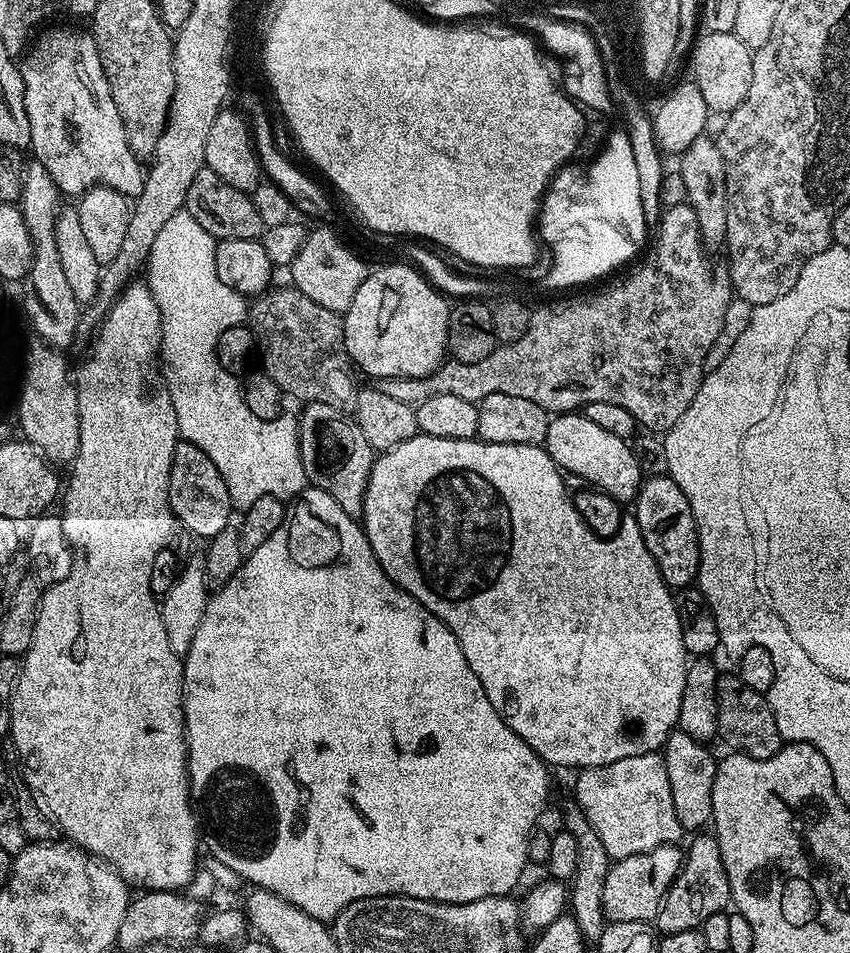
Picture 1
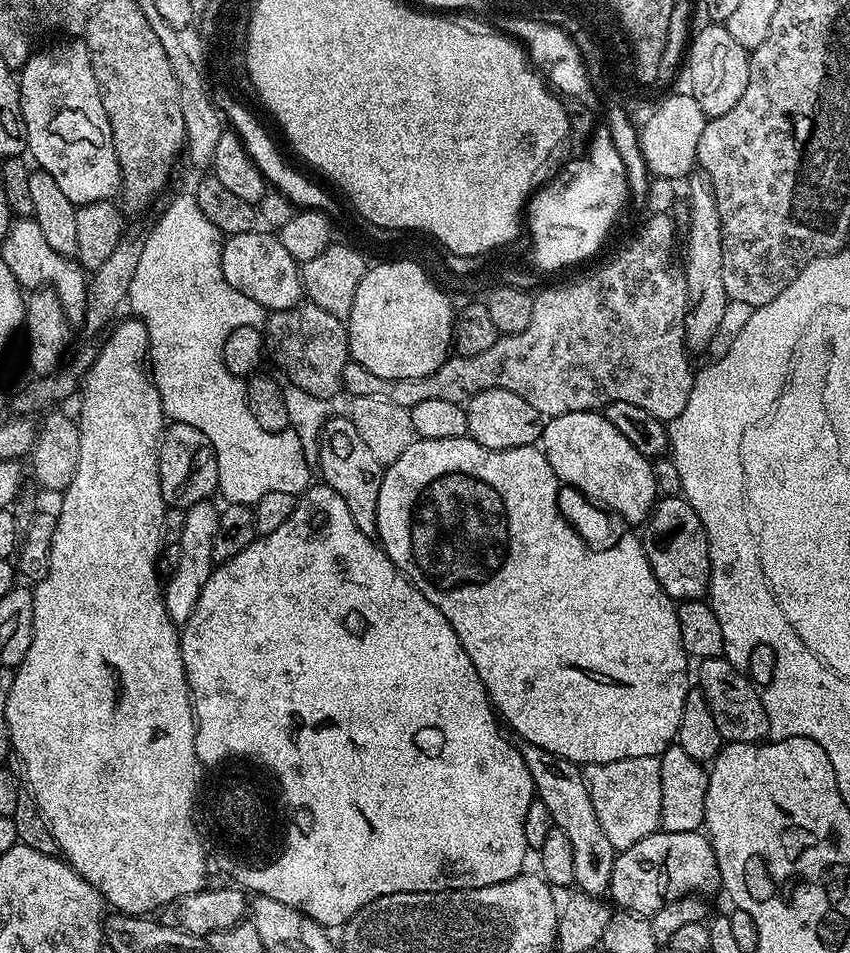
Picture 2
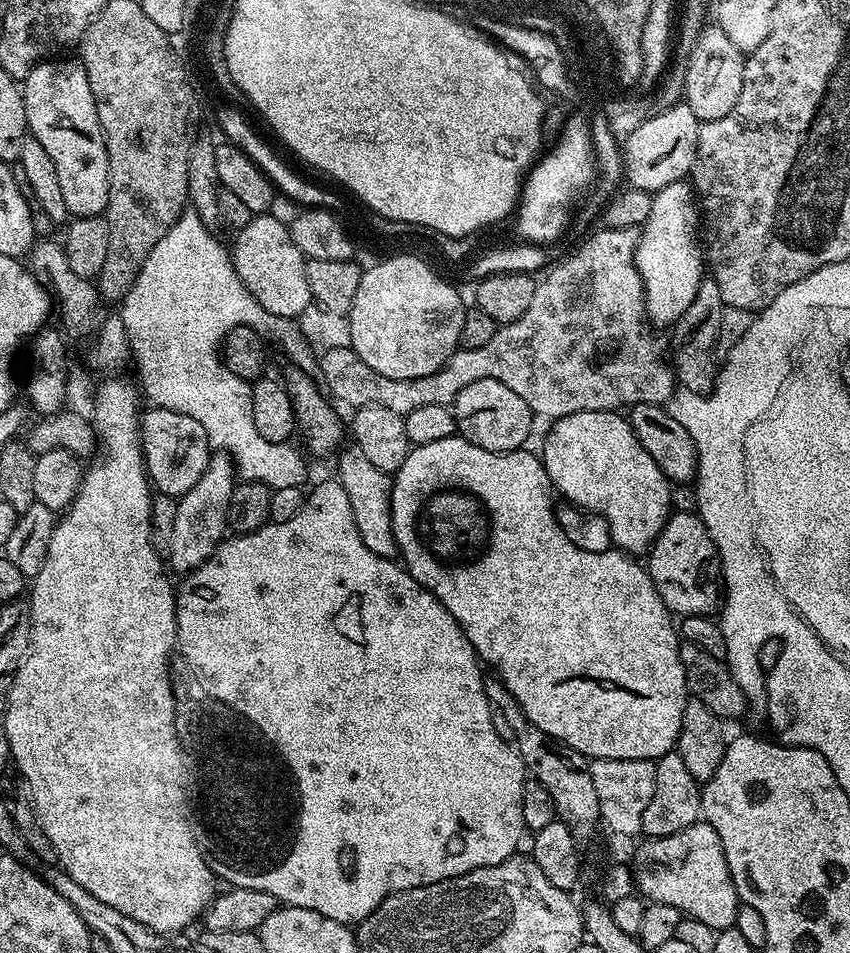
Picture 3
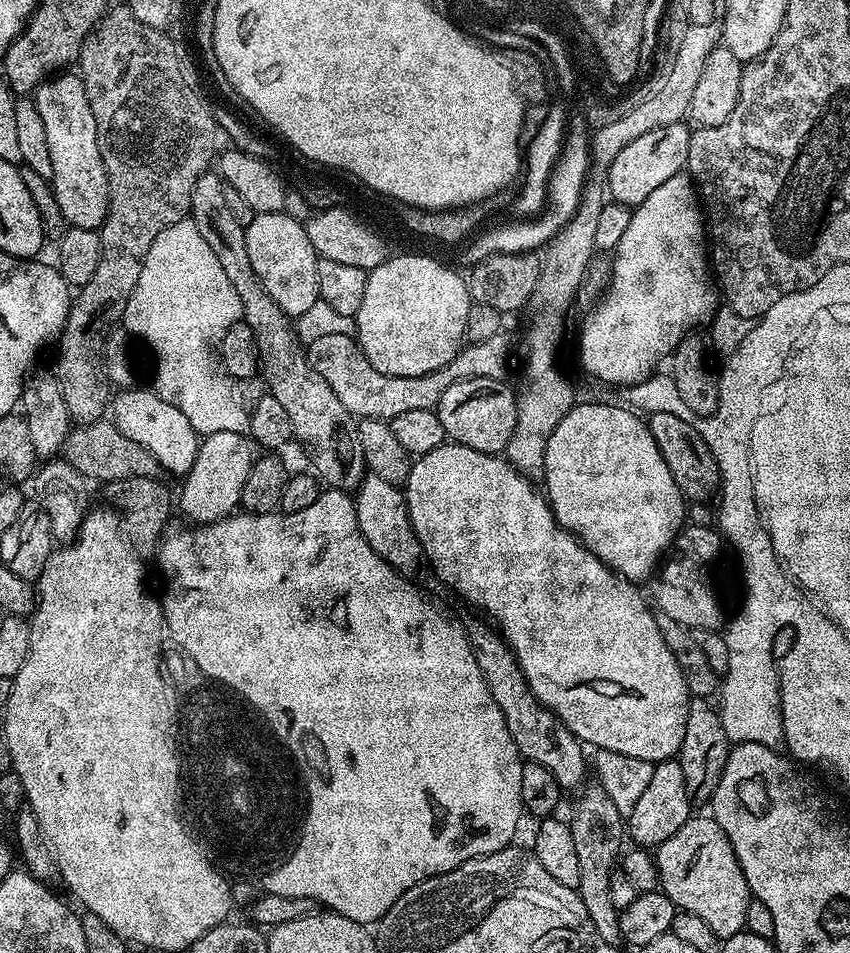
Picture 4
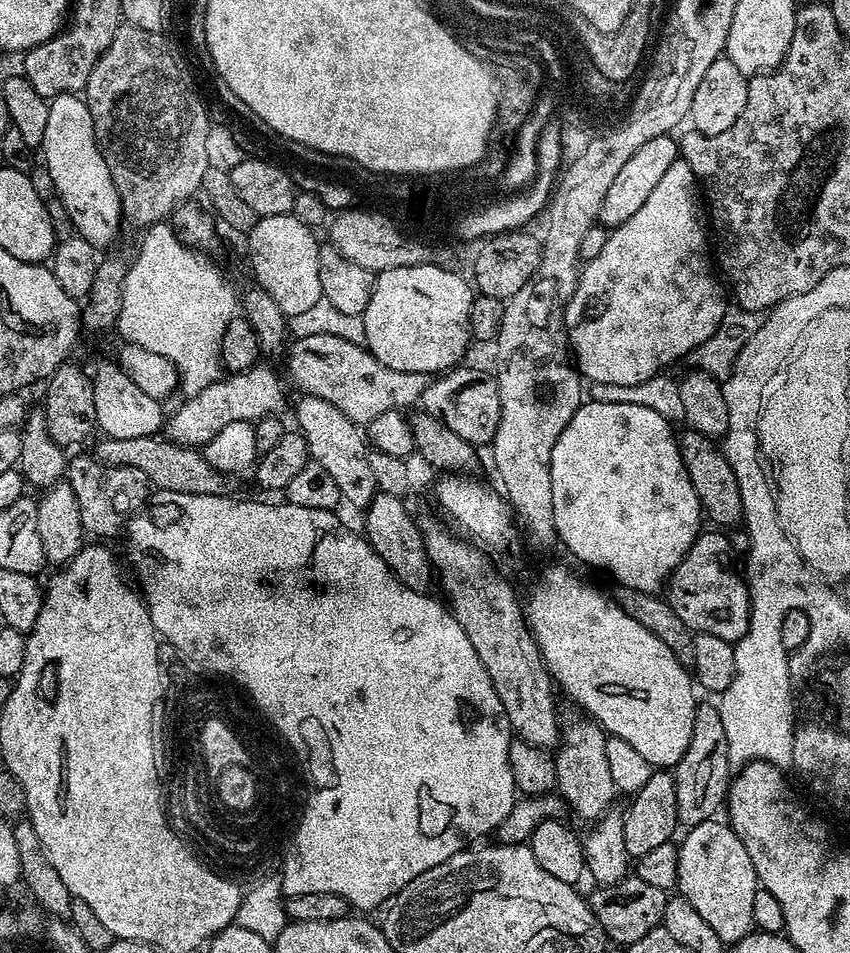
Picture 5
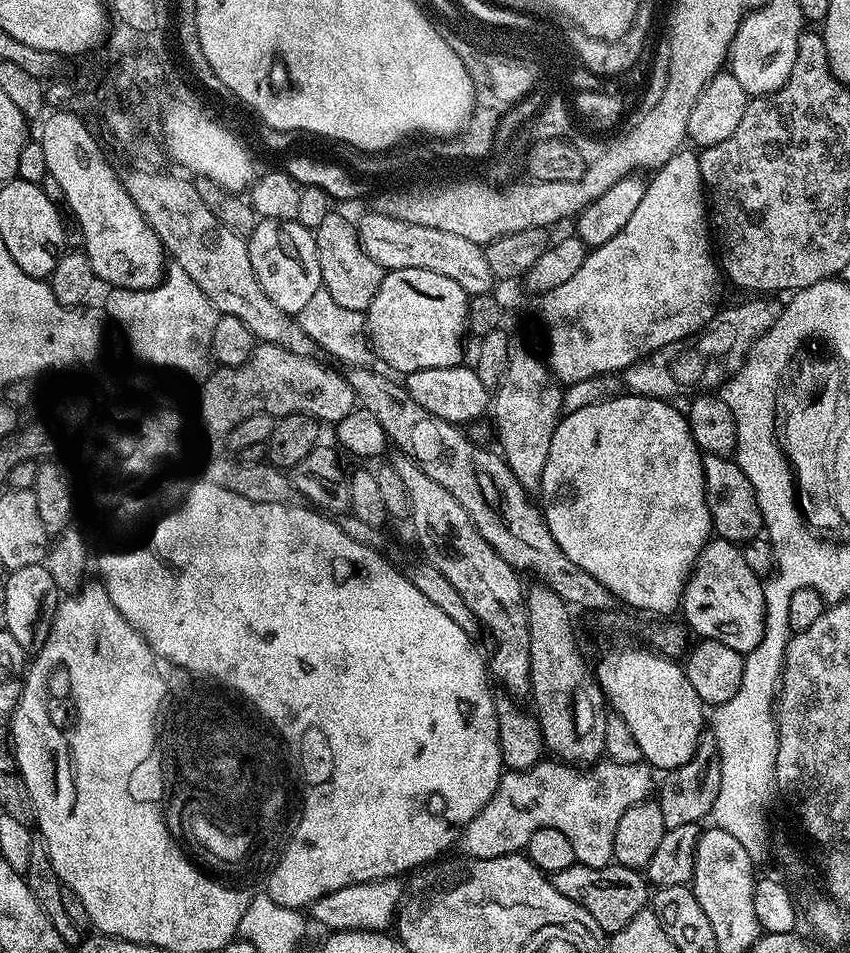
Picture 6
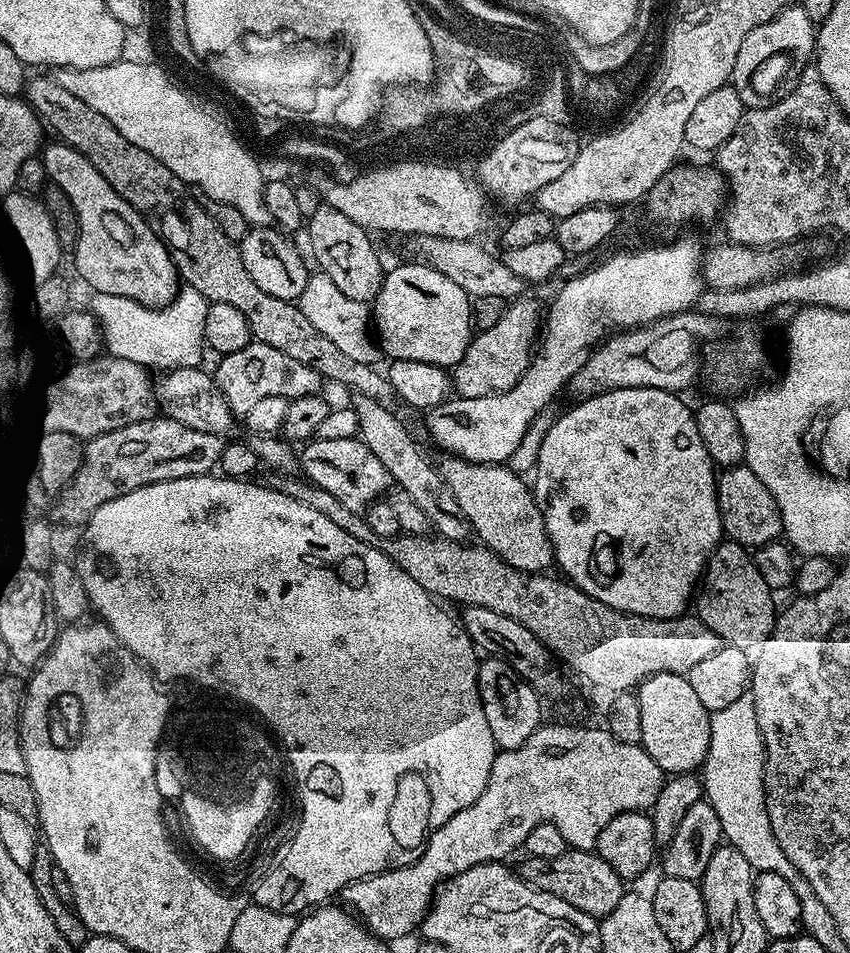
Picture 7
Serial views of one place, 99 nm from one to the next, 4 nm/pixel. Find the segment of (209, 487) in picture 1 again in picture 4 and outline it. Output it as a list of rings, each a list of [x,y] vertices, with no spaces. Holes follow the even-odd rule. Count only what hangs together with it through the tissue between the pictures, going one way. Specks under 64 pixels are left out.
[[[124,390],[119,393],[121,396],[117,400],[115,397],[116,428],[122,430],[126,438],[138,442],[138,446],[150,450],[150,454],[154,454],[154,458],[160,463],[165,473],[173,472],[177,478],[187,476],[188,471],[194,466],[194,458],[200,449],[201,437],[194,430],[194,426],[190,426],[190,418],[186,418],[182,410],[170,406],[170,402],[166,402],[154,390],[140,391]]]

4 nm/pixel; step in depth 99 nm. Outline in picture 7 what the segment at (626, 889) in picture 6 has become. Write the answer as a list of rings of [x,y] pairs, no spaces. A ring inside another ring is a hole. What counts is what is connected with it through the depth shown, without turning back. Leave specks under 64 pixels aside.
[[[569,850],[553,860],[528,856],[525,861],[525,864],[518,868],[519,879],[538,890],[554,894],[554,898],[562,898],[562,902],[570,902],[570,906],[597,918],[609,916],[614,906],[622,902],[626,891],[625,881],[612,869],[610,862],[597,856],[595,851]]]

